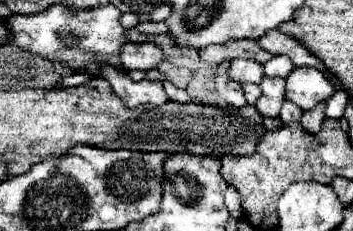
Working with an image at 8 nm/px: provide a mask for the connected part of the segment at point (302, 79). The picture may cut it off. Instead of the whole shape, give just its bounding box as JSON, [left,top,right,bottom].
[286,67,334,111]

